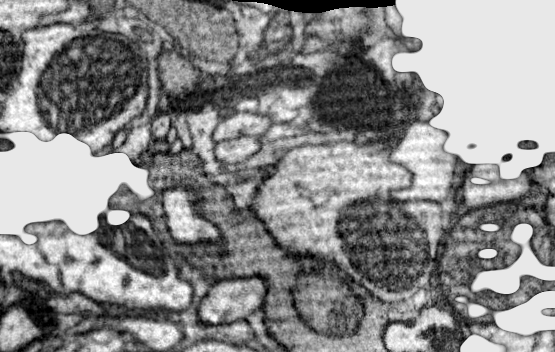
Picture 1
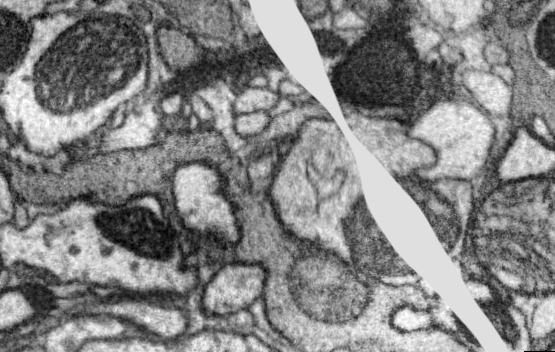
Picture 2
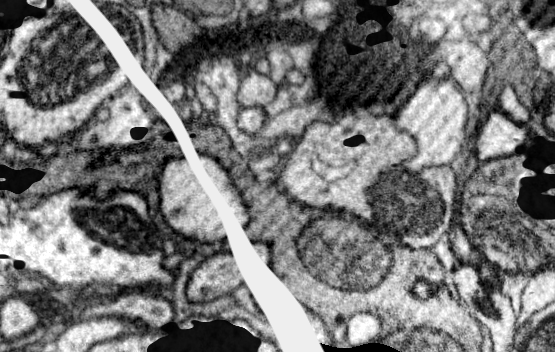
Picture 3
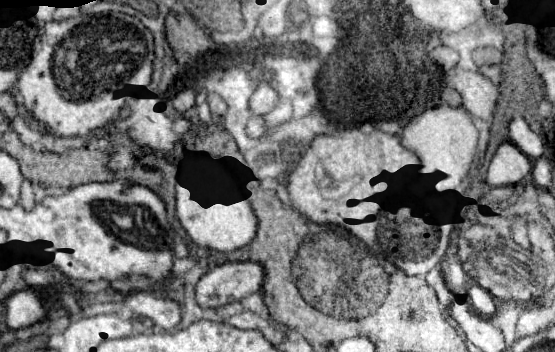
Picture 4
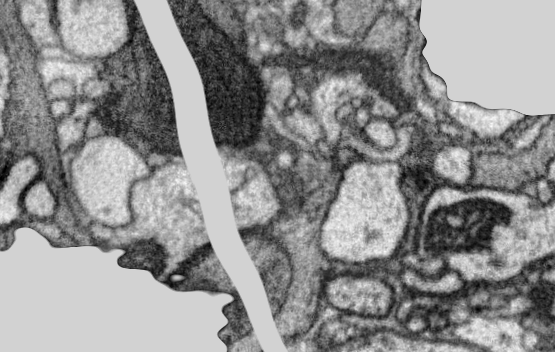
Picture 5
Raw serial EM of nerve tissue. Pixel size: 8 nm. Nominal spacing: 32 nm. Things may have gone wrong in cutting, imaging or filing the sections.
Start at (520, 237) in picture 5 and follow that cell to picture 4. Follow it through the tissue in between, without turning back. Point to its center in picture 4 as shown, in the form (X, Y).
(97, 232)

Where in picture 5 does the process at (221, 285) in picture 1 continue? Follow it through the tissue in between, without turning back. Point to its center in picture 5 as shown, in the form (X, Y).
(367, 297)

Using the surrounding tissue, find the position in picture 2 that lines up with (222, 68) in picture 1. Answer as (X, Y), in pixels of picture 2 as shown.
(223, 47)

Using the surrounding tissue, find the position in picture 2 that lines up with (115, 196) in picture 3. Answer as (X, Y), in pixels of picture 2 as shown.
(131, 198)

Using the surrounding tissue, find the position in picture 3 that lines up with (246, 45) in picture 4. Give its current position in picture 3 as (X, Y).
(233, 26)

